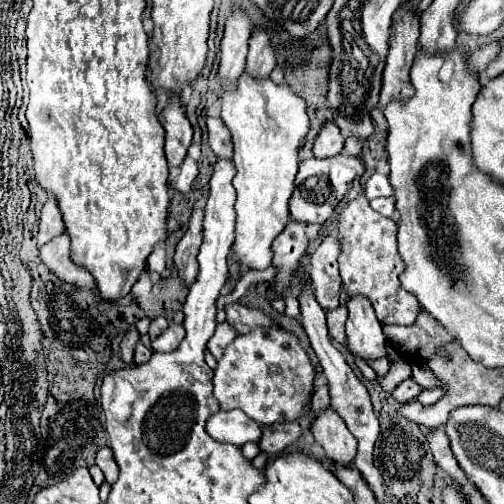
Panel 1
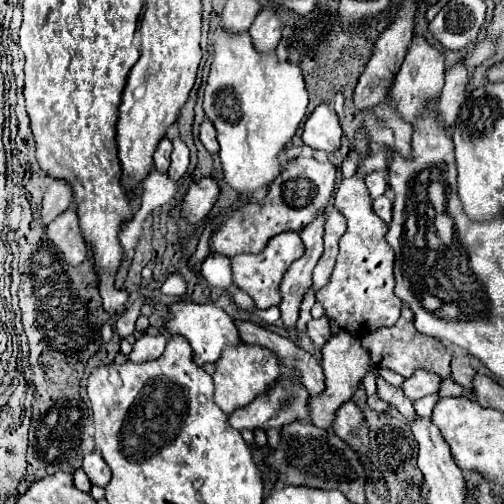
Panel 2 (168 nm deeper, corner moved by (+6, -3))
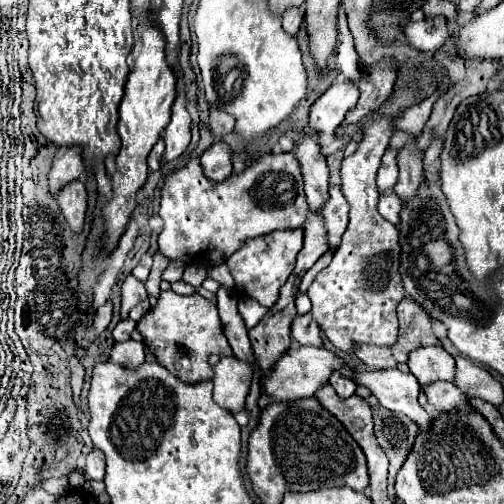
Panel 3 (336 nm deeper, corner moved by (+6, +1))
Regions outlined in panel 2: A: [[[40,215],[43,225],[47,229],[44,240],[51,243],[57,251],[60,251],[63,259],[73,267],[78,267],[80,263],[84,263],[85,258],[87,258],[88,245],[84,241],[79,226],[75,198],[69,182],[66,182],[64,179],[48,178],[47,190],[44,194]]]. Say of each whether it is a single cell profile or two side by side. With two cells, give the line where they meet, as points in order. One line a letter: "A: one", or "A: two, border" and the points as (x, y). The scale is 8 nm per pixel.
A: two, border (74, 204), (56, 215), (45, 225)

